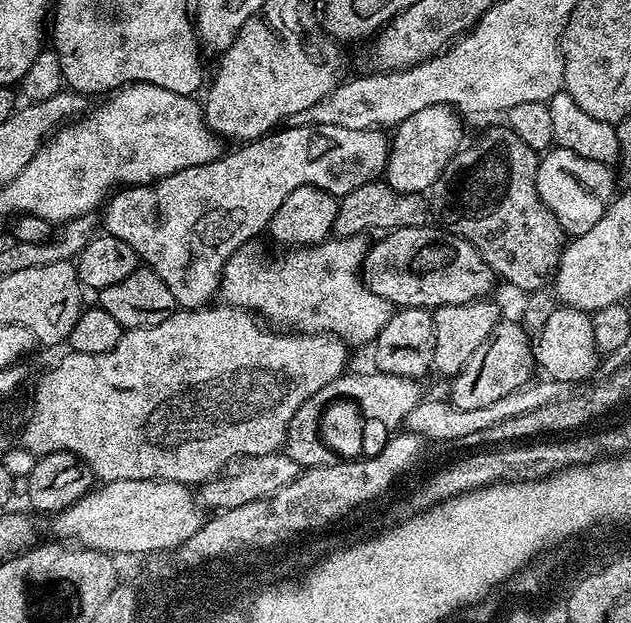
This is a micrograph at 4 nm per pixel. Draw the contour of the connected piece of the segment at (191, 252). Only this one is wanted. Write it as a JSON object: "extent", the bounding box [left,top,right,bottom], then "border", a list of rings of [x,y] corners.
{"extent":[106,123,389,308],"border":[[[313,123],[306,127],[287,125],[236,147],[236,151],[228,150],[205,165],[181,169],[150,185],[116,190],[106,204],[106,234],[132,247],[138,258],[165,281],[180,308],[206,307],[216,298],[227,259],[270,228],[273,213],[281,209],[281,201],[293,189],[316,187],[342,197],[361,185],[376,182],[387,169],[389,139],[379,129],[341,129],[341,125]]]}

